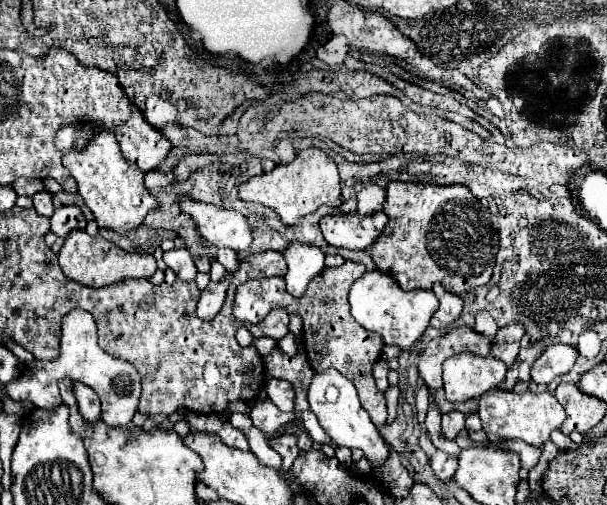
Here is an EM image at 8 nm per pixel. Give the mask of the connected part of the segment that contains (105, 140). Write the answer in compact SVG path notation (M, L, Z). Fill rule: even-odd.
M69 123L59 127L59 131L55 133L55 147L63 155L63 167L71 171L73 179L77 181L79 195L83 197L85 205L93 211L99 227L113 229L119 235L133 231L143 223L145 215L157 207L155 197L143 185L143 171L125 163L115 135L111 135L107 129L91 129L93 137L87 141L87 147L83 149L75 147L77 131L79 125Z

